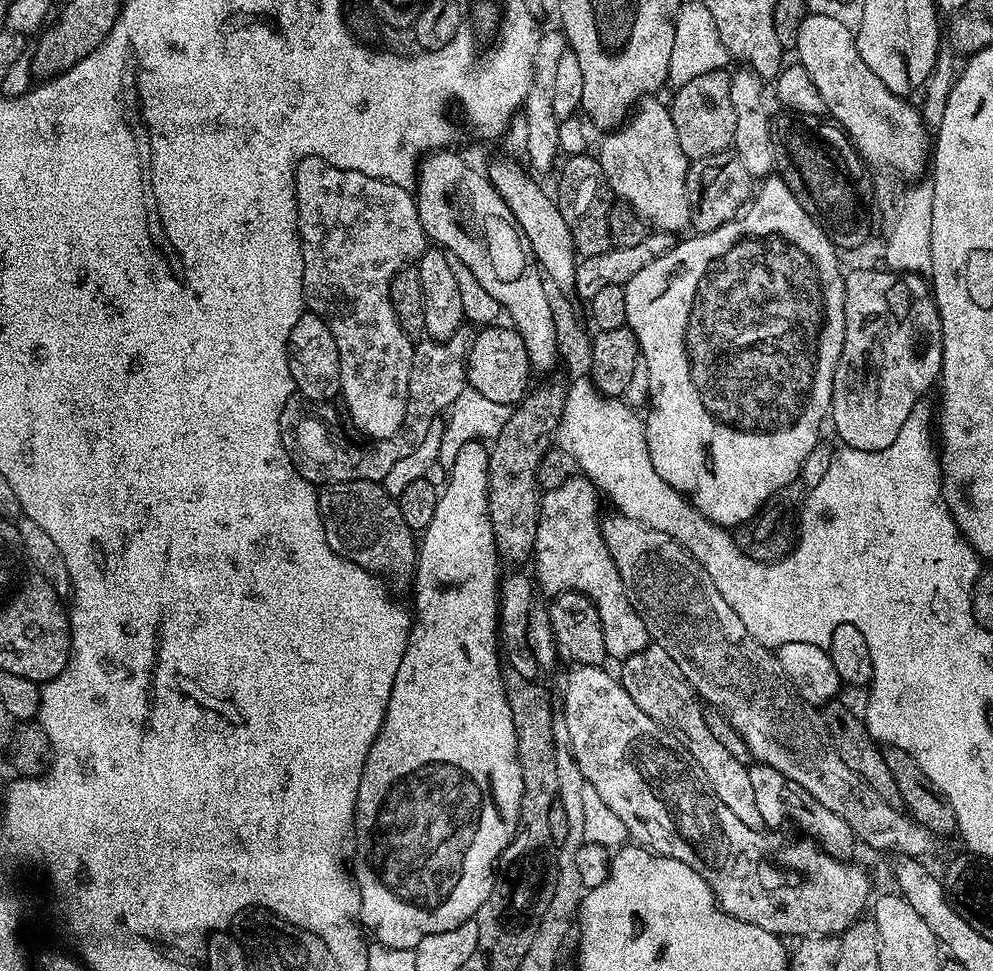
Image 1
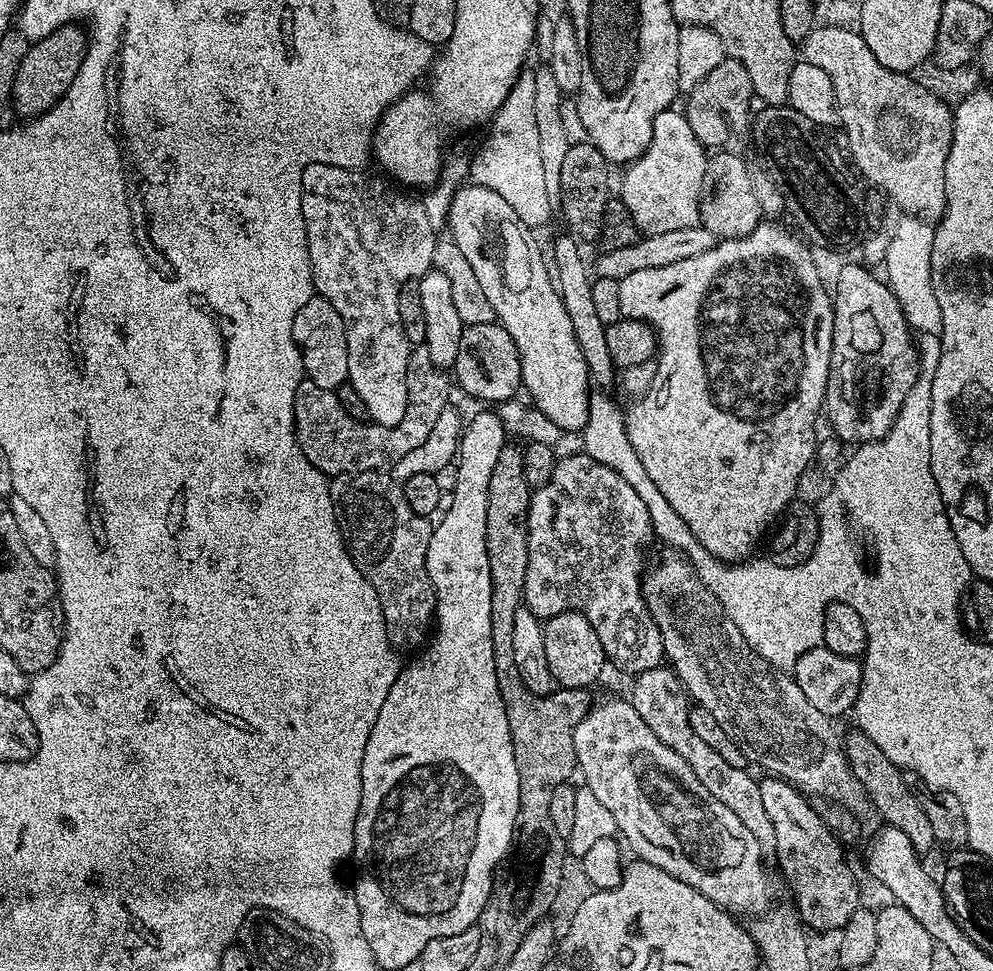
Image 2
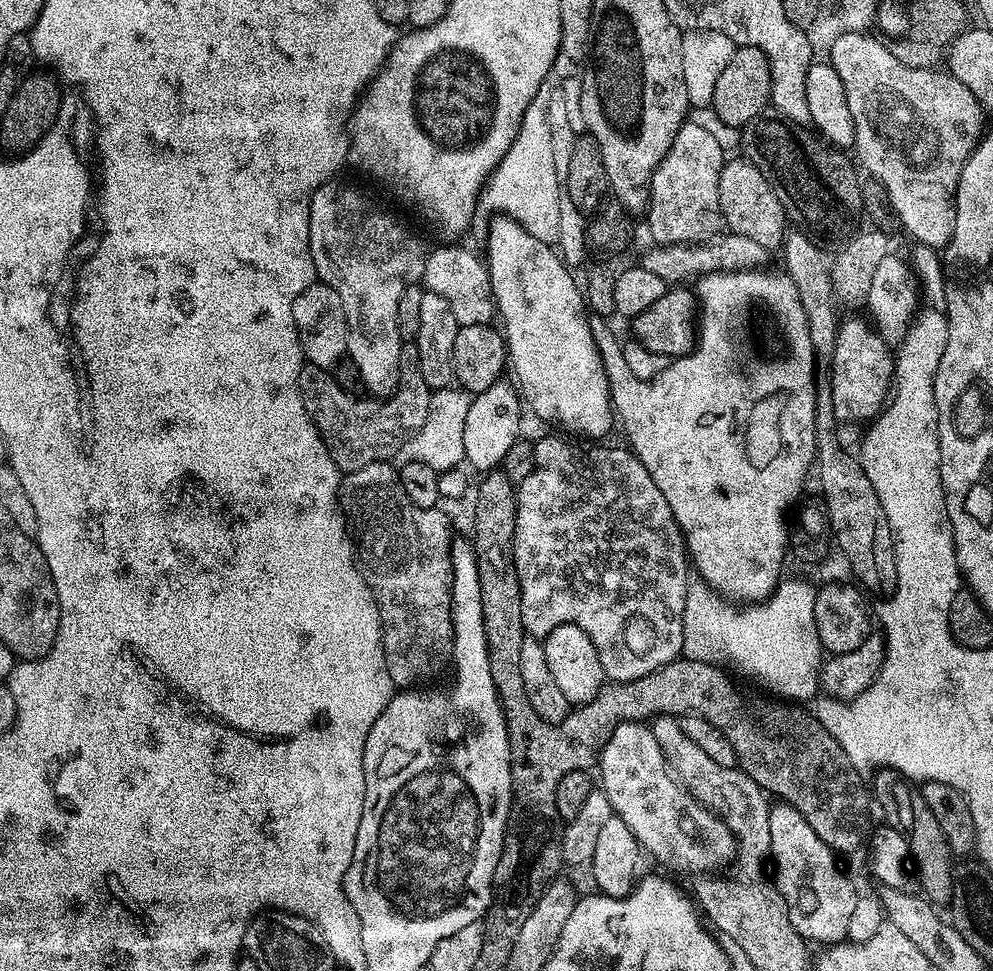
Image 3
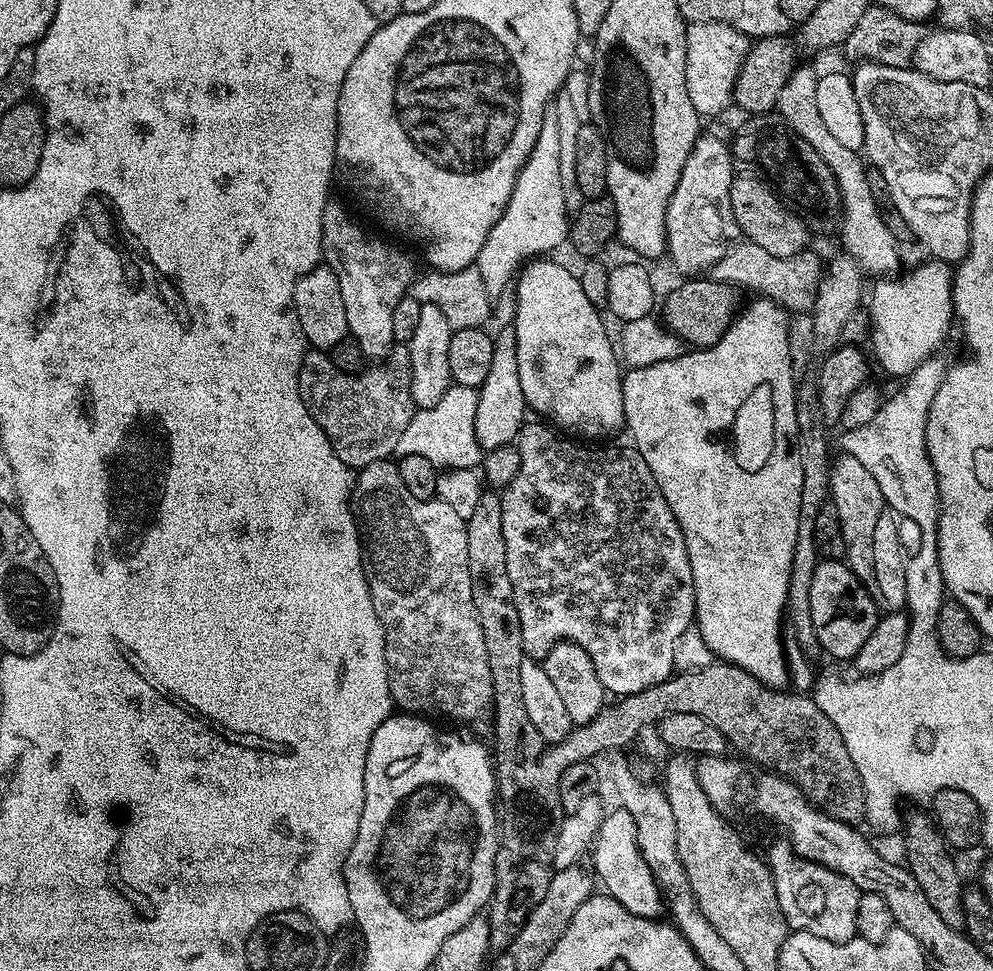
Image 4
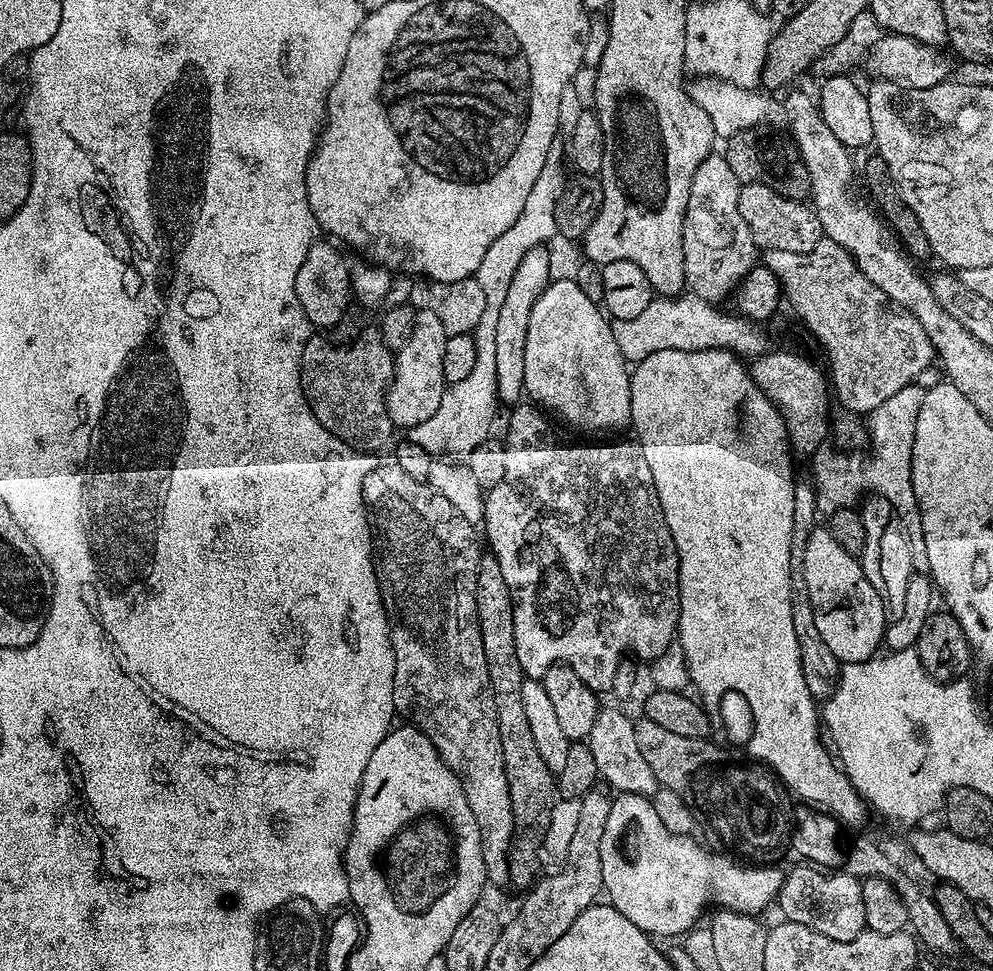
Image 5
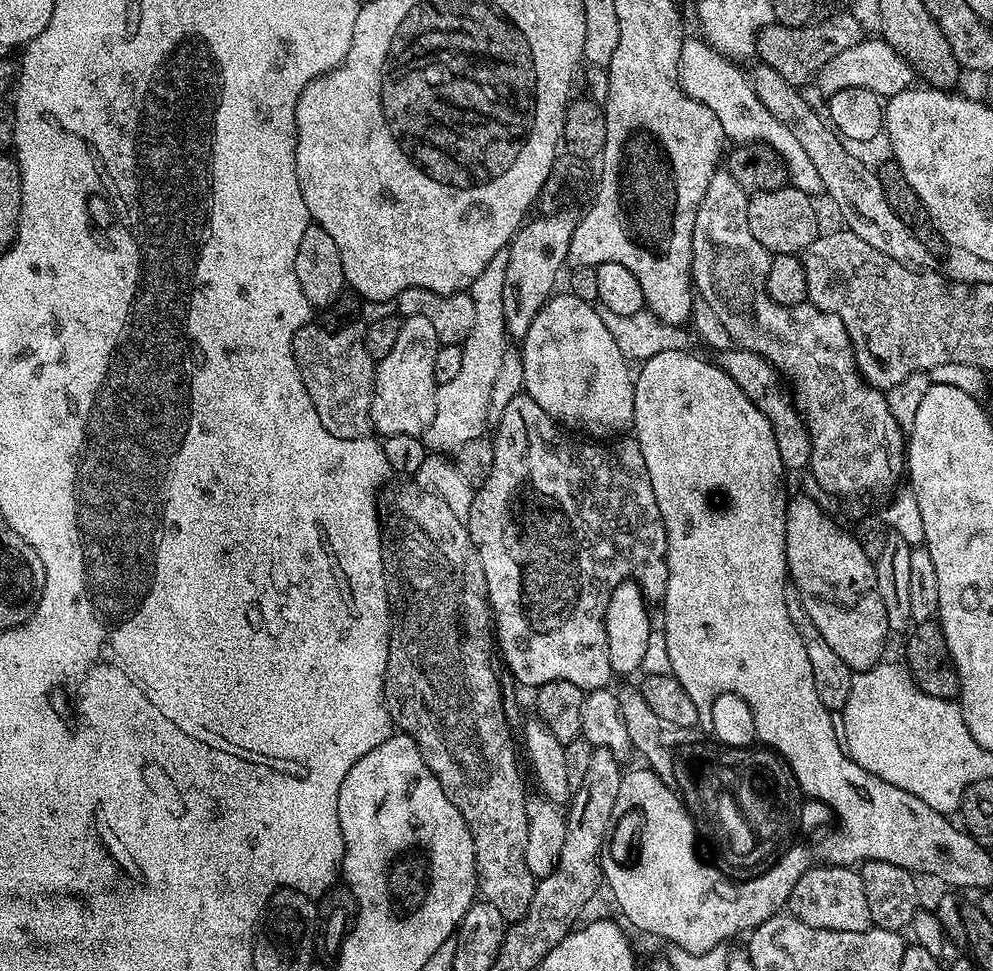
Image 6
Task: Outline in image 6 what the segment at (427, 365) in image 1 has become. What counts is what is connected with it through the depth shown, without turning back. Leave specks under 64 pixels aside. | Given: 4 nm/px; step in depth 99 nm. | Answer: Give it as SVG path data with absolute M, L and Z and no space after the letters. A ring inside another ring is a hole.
M310 322L294 334L292 349L306 394L322 418L322 426L334 434L334 438L357 440L369 435L372 426L372 395L376 385L377 361L366 350L365 325L348 324L331 332L317 322Z

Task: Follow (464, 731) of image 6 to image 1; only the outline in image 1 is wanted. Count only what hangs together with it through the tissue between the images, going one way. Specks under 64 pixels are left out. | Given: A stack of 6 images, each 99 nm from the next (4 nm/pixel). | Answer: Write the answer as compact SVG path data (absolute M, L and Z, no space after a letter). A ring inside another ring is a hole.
M343 480L321 487L318 495L326 543L330 550L334 550L334 554L342 556L346 553L349 560L367 572L384 578L393 576L396 580L404 580L415 573L417 537L402 520L397 497L389 494L383 483L374 480Z

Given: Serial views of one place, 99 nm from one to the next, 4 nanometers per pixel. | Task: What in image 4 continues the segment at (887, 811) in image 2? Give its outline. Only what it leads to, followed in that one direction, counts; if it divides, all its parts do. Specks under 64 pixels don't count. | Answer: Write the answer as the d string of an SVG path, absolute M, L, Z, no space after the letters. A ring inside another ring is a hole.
M927 811L924 812L910 813L908 821L904 824L904 848L908 851L906 867L918 882L918 886L922 886L922 894L926 894L926 902L930 902L934 910L938 910L938 918L942 918L946 926L960 930L964 926L962 896L966 884L965 881L960 881L960 872L952 861L953 853L950 851L950 845L944 841L935 819Z

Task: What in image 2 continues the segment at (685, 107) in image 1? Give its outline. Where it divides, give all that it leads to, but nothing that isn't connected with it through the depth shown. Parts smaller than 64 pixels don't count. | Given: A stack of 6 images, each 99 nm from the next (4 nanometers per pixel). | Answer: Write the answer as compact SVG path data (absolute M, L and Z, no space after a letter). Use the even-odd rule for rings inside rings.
M725 58L718 62L718 66L714 66L714 70L710 70L710 74L706 74L706 78L702 78L702 82L692 88L687 100L686 115L690 130L694 130L694 136L704 144L705 149L727 149L731 140L736 140L743 132L745 135L749 131L754 97L750 74L740 60Z

